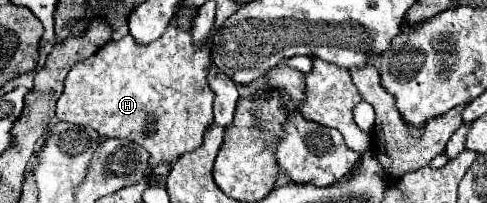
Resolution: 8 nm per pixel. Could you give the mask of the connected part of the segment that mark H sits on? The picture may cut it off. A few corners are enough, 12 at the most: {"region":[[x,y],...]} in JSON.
{"region":[[170,24],[68,72],[56,118],[150,170],[214,124],[212,44]]}

